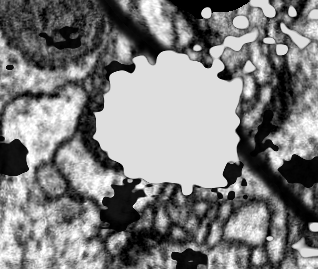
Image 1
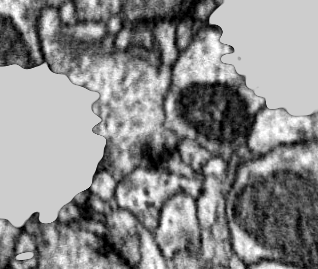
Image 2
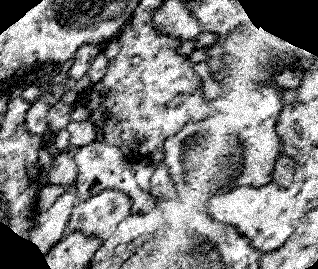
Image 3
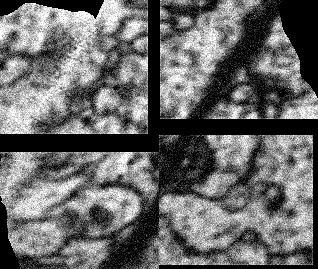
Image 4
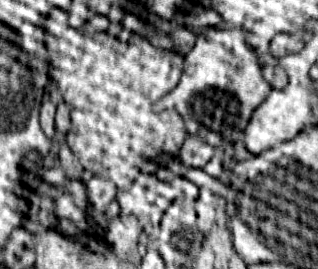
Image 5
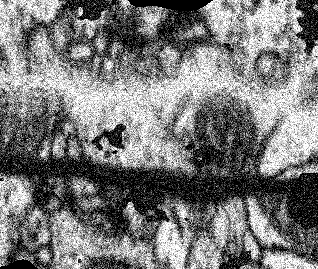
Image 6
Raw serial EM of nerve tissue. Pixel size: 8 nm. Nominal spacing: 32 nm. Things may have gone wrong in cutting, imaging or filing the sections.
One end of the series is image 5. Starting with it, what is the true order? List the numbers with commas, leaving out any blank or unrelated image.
5, 6, 4, 2, 3, 1

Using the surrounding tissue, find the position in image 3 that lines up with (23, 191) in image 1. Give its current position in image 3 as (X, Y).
(307, 185)

